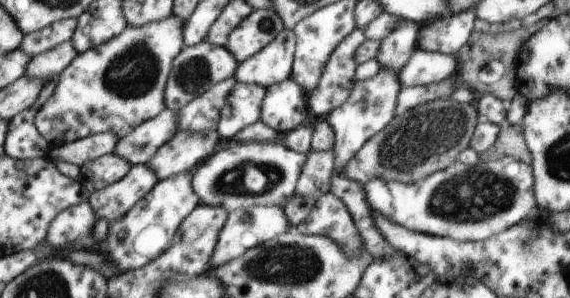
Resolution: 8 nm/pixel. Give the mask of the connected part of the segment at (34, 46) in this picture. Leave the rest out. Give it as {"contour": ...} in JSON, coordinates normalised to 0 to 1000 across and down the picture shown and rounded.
{"contour":[[[133,60],[98,70],[96,81],[84,84],[82,94],[42,117],[33,161],[53,188],[84,174],[98,151],[125,134],[135,81]]]}

